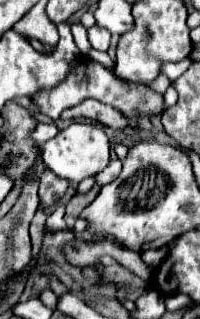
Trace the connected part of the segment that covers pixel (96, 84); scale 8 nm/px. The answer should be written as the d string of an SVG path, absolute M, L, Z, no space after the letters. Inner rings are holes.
M80 58L76 62L76 68L74 68L72 76L68 80L64 80L64 84L60 84L60 88L52 88L52 92L40 92L40 94L36 94L34 102L38 104L38 108L40 108L42 114L46 114L52 120L56 120L62 110L66 110L70 106L76 106L76 104L80 104L86 98L96 98L96 100L100 100L104 104L112 104L114 108L120 108L124 112L124 116L128 116L130 126L134 126L132 118L134 118L134 114L138 110L146 112L150 116L164 110L164 98L160 94L156 94L154 90L150 90L146 86L140 86L140 84L122 82L108 68L104 68L102 64L92 62L92 60L84 60L84 58Z

